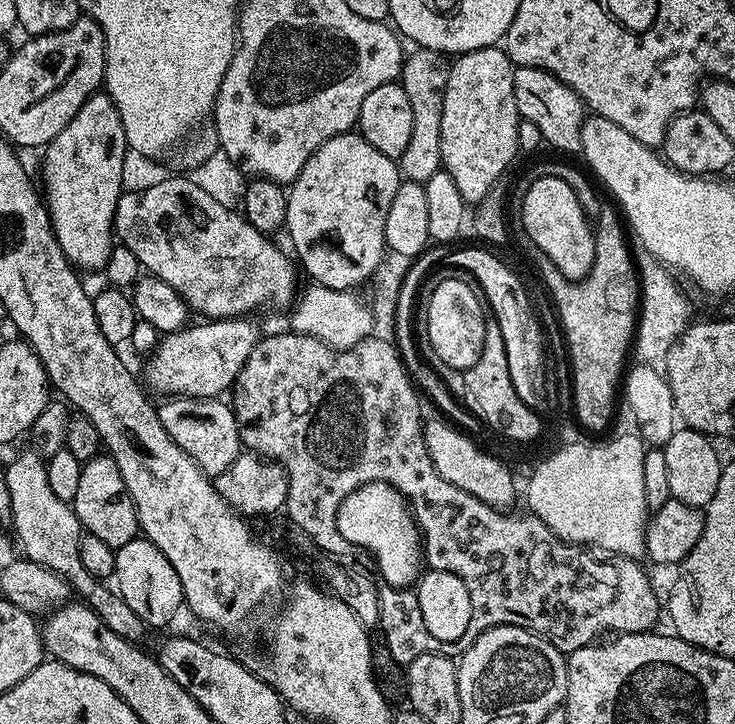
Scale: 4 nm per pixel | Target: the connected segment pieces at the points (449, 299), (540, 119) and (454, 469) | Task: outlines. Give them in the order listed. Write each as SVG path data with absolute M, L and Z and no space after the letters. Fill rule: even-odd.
M450 278L427 293L426 307L430 343L441 356L442 362L461 370L474 366L474 362L478 362L478 354L482 354L482 341L486 335L483 307L478 304L474 290L464 282Z
M516 68L514 102L518 102L521 120L534 122L534 126L542 130L542 138L549 149L552 147L560 152L574 152L574 154L580 152L586 105L574 89L541 68Z
M447 419L424 421L424 441L428 447L428 457L434 462L438 474L446 478L454 486L474 494L486 506L508 510L512 504L512 499L516 496L517 477L513 469L503 464L496 456L491 456L488 452L483 452L474 441L468 436L463 436L459 427L453 426Z

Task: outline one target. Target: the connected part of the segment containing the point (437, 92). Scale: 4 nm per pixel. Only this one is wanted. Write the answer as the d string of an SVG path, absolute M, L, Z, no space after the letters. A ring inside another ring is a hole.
M416 48L404 58L404 69L400 72L398 83L406 90L410 98L410 110L414 110L414 131L410 134L410 143L398 161L403 179L419 184L426 183L430 174L442 168L442 102L446 94L450 60L443 52L429 48Z

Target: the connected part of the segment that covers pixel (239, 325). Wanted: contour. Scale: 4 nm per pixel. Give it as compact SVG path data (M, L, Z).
M248 318L208 320L200 322L204 324L193 323L181 332L161 335L159 344L147 357L148 365L142 375L147 391L157 392L160 398L196 396L210 400L223 397L235 385L246 358L250 358L250 350L262 339L262 332L250 321Z

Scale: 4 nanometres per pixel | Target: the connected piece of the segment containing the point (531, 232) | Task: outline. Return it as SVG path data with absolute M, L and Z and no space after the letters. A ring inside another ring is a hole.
M541 174L524 192L524 201L518 209L518 219L536 246L539 255L550 258L567 280L579 282L588 275L594 262L596 238L590 217L583 212L573 189L562 179Z

